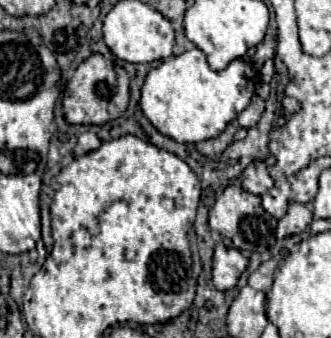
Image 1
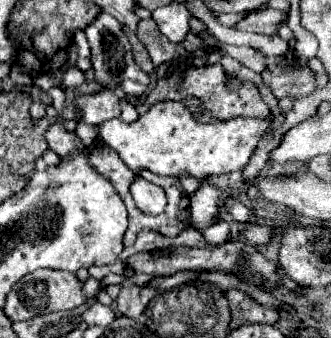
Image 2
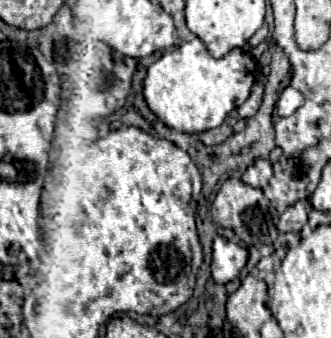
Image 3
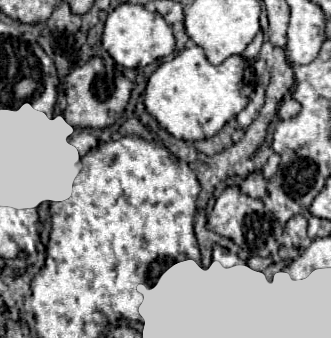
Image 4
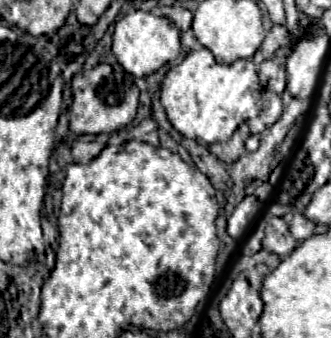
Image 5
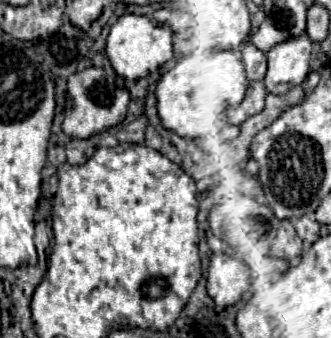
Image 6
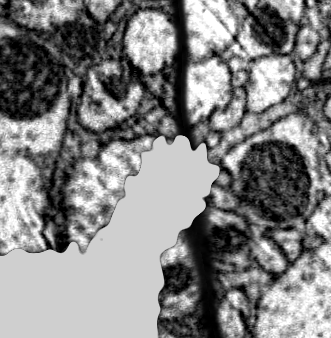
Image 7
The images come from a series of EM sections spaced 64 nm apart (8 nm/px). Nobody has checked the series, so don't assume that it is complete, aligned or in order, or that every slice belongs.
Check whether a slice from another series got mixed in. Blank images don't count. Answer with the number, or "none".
2

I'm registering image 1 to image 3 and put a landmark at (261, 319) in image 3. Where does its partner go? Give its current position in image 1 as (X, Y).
(260, 328)

